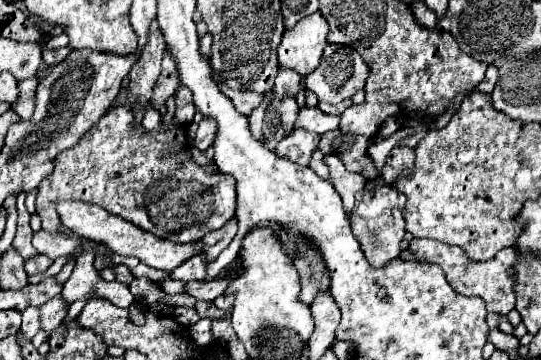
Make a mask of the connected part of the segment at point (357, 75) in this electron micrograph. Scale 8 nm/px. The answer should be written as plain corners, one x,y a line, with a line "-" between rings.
328,44
320,66
306,76
306,88
312,90
320,102
338,104
362,90
366,78
368,64
354,48

